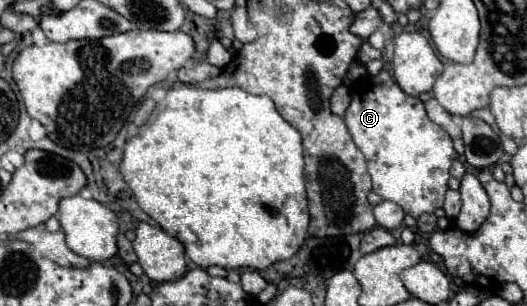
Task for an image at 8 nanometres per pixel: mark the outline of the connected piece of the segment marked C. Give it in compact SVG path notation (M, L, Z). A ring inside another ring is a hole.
M382 69L373 77L373 80L374 84L353 92L352 100L344 115L344 123L356 147L364 153L368 161L368 173L374 181L374 191L382 199L398 203L404 209L404 213L412 217L420 217L422 213L434 213L438 207L444 205L444 195L446 195L448 179L450 179L448 169L452 161L456 159L456 151L452 149L452 139L440 125L430 121L430 117L426 115L424 103L418 97L406 95L386 69Z

